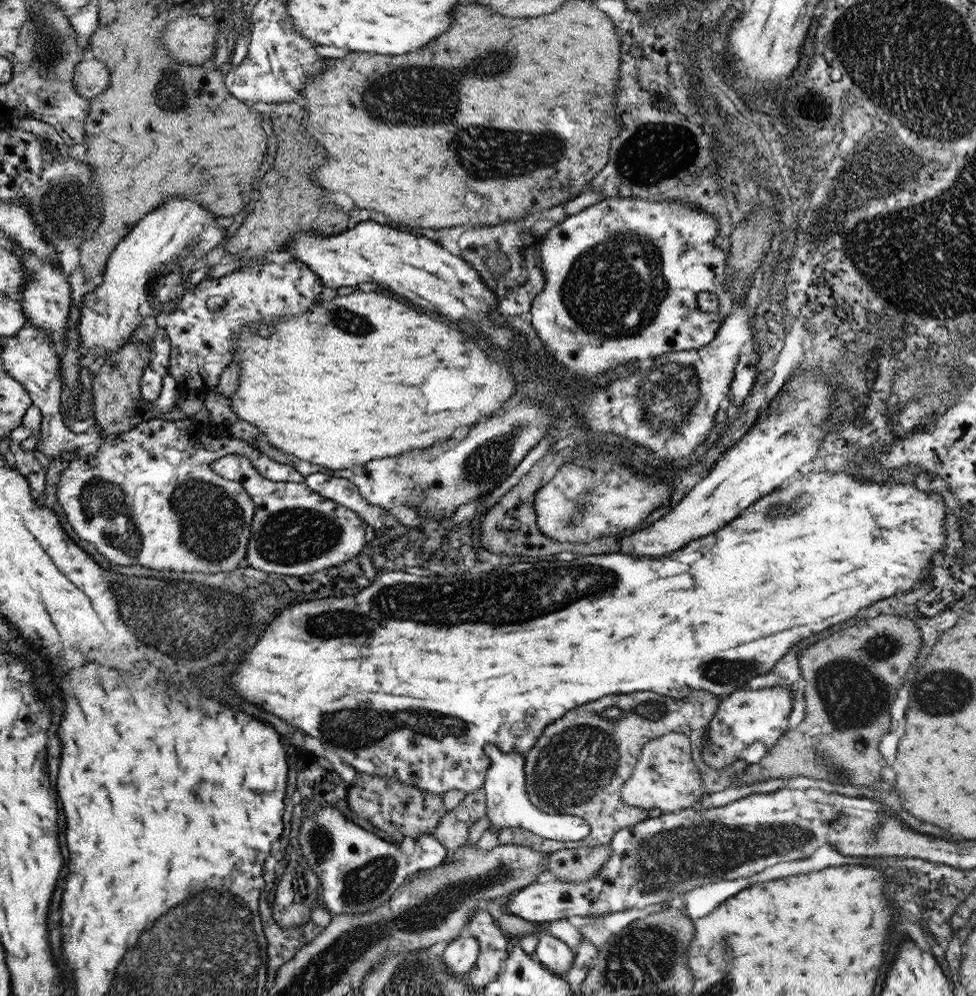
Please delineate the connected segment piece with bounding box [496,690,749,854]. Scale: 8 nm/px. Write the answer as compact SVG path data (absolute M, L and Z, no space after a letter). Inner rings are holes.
M693 690L687 698L674 699L670 696L662 696L650 691L638 691L626 694L611 694L604 696L596 702L587 702L582 706L577 706L568 711L568 716L564 720L556 720L556 724L547 726L543 735L539 738L539 744L528 752L528 777L526 778L526 789L528 798L532 805L535 805L541 812L548 815L572 815L583 818L591 828L591 834L576 842L562 842L555 840L549 842L536 836L526 836L524 832L520 834L518 830L510 827L502 827L497 830L496 836L499 845L520 845L531 848L536 852L553 853L560 849L574 849L578 847L597 847L611 842L616 832L621 828L638 824L650 818L647 810L634 806L628 806L626 802L620 800L621 789L634 774L636 764L639 763L640 753L644 746L658 737L667 733L676 732L684 734L689 741L689 760L693 761L701 773L701 777L708 793L717 793L726 790L735 781L735 776L742 773L749 764L738 760L736 764L731 764L723 770L714 770L708 764L704 764L703 738L707 731L707 726L720 704L720 697L707 690Z

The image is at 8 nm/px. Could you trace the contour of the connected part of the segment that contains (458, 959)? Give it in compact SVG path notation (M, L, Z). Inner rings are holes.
M462 934L448 943L441 958L449 972L455 976L467 976L477 961L479 944L471 934Z

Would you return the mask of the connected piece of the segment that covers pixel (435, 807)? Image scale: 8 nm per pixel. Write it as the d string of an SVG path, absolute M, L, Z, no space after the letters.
M358 773L347 793L348 805L354 816L366 818L390 836L400 832L404 837L417 840L421 834L434 834L440 819L447 812L440 795L428 794L426 789L410 786L395 778Z

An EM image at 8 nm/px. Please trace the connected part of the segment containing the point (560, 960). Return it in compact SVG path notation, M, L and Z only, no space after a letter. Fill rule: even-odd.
M538 932L539 943L536 947L536 956L538 960L550 970L552 973L559 976L570 970L574 960L574 952L563 941L548 933Z

